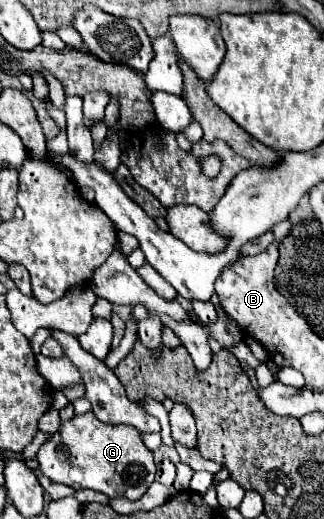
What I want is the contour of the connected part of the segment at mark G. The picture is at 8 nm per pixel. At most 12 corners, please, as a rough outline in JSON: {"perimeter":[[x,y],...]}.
{"perimeter":[[63,421],[41,473],[73,489],[141,499],[153,453],[131,425]]}

